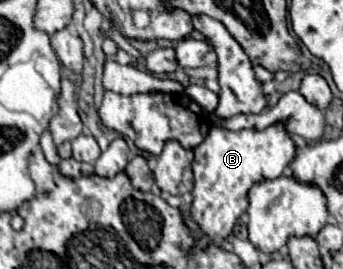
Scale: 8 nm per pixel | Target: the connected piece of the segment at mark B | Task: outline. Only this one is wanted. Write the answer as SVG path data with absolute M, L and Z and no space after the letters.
M281 123L271 125L263 131L241 129L225 131L211 127L209 137L197 145L193 159L193 203L191 219L197 223L195 249L207 249L217 241L225 241L233 231L239 215L247 209L247 191L265 179L277 179L283 175L283 167L293 161L295 143L287 135Z

